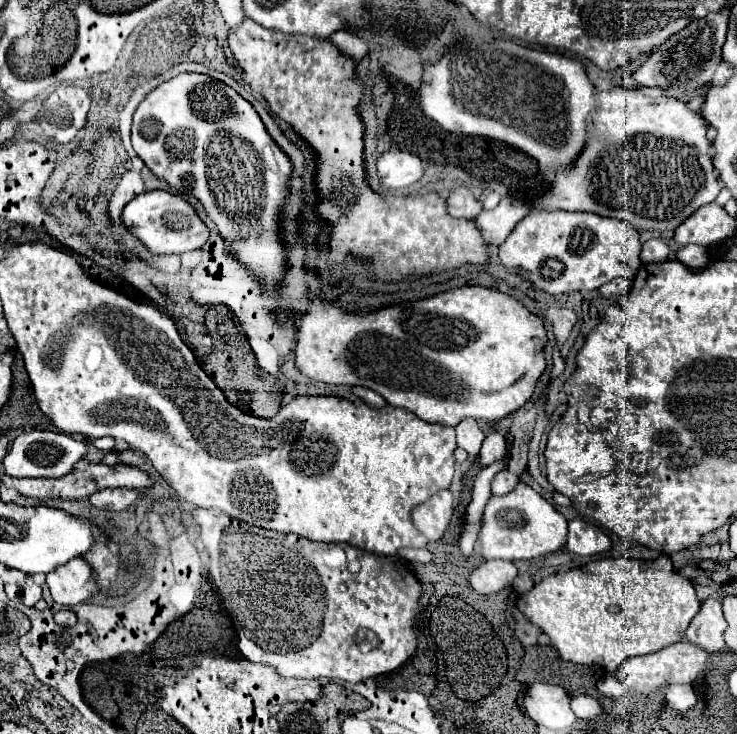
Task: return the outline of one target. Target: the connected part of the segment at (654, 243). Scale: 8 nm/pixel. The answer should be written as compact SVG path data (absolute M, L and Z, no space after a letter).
M651 238L643 244L641 250L641 260L647 262L663 262L665 258L669 258L669 246L661 240L661 238Z

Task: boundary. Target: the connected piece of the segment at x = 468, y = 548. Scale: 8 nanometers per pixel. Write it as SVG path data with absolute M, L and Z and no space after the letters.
M481 522L477 524L466 524L464 531L459 540L459 546L463 552L465 558L469 558L474 550L475 543L477 542L477 536L481 528Z

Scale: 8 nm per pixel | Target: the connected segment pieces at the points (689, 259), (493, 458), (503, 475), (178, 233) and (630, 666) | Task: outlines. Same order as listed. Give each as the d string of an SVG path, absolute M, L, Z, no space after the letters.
M689 244L689 246L681 248L677 252L677 260L683 262L685 266L689 266L689 268L703 268L709 262L707 250L703 246L695 246L695 244Z
M491 432L487 434L483 446L481 446L481 452L479 452L479 462L483 466L489 466L501 458L507 456L507 440L503 434L499 432Z
M505 468L505 470L497 472L497 478L493 478L493 482L491 482L491 490L493 490L493 494L501 496L501 494L511 492L511 490L515 488L517 482L519 482L519 478L517 478L515 474L511 474L511 472Z
M149 190L135 196L121 212L121 224L151 252L157 256L163 254L181 254L201 248L209 238L209 228L197 218L195 210L181 198L165 190Z
M675 642L659 652L653 654L645 654L645 656L633 656L627 658L619 670L615 672L615 676L631 690L631 692L639 692L639 694L649 694L655 688L661 686L669 686L669 684L691 684L707 666L707 662L711 660L711 654L707 650L703 650L701 646L693 646L693 642Z

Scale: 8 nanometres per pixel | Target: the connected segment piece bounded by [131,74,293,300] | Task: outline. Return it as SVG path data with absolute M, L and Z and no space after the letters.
M179 74L159 84L139 104L133 116L131 142L139 158L157 178L165 180L179 194L189 194L203 204L207 216L221 234L227 254L231 254L245 270L249 270L249 274L261 278L261 296L269 300L281 300L281 282L289 272L287 242L283 238L283 208L291 196L289 180L293 174L293 162L269 136L255 108L233 88L211 76Z

